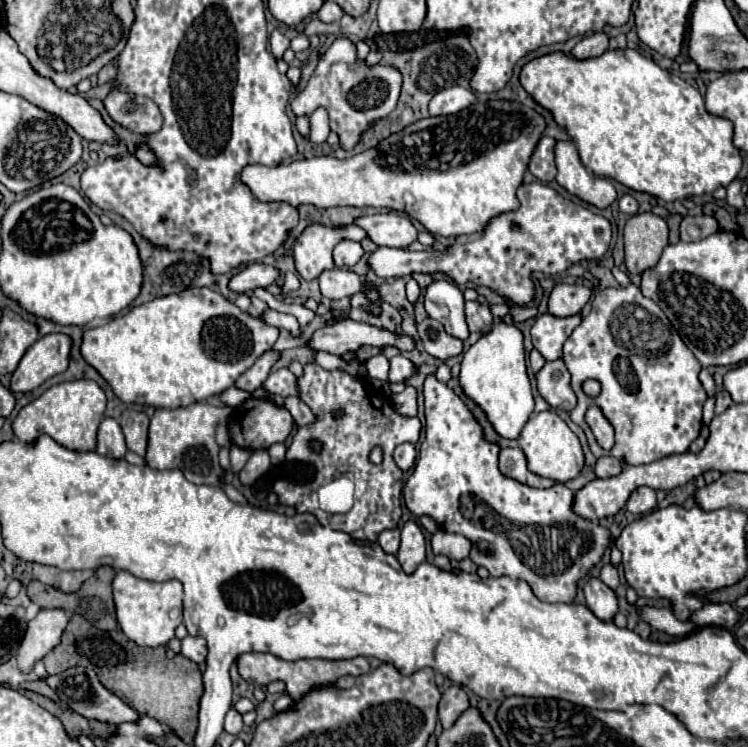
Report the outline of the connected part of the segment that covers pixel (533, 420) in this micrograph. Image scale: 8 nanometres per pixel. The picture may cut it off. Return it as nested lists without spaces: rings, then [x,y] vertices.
[[[543,411],[537,415],[531,415],[529,421],[525,423],[521,435],[519,435],[519,447],[525,453],[527,459],[527,469],[535,475],[541,477],[549,477],[553,481],[565,483],[569,479],[575,479],[583,465],[585,465],[585,457],[583,457],[583,449],[581,443],[577,439],[577,435],[569,429],[569,425],[553,411]]]

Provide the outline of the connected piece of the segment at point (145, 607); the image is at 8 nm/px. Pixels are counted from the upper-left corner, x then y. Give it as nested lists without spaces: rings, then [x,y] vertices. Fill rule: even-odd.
[[[119,571],[113,581],[113,597],[117,605],[117,621],[123,633],[135,641],[139,647],[159,647],[167,645],[175,637],[175,629],[181,619],[173,619],[171,611],[181,609],[183,585],[179,581],[145,581],[129,571]]]

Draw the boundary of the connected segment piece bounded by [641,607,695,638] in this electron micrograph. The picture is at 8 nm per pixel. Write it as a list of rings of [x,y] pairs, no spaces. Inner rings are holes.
[[[645,607],[641,621],[649,623],[657,631],[663,631],[676,638],[691,635],[695,629],[695,625],[691,621],[685,621],[685,623],[679,621],[669,607]]]

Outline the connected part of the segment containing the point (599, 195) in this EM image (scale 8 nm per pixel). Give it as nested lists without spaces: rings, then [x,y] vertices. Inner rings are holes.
[[[557,141],[555,145],[557,163],[557,183],[565,187],[571,195],[605,209],[615,201],[615,187],[609,179],[591,175],[579,161],[577,147],[573,141]]]

